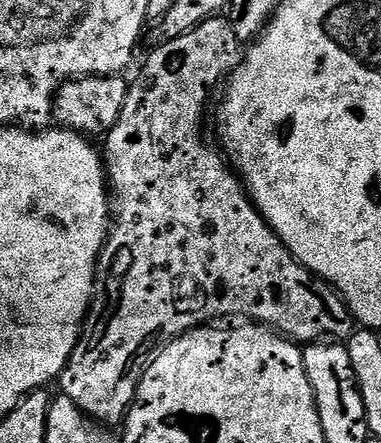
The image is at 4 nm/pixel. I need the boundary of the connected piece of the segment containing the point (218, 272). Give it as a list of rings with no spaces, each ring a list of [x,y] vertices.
[[[213,16],[195,26],[195,30],[191,30],[191,34],[183,34],[183,38],[175,38],[174,40],[166,40],[164,44],[156,45],[152,49],[154,52],[150,54],[145,60],[145,65],[137,72],[137,77],[132,77],[129,89],[127,90],[127,102],[123,102],[123,111],[119,113],[119,122],[115,122],[115,126],[104,137],[103,143],[103,163],[107,173],[107,187],[111,197],[111,227],[108,236],[105,237],[105,244],[101,247],[101,257],[97,260],[97,278],[93,282],[93,301],[89,303],[89,312],[85,316],[85,325],[81,328],[81,341],[75,346],[75,350],[71,354],[71,358],[67,362],[67,366],[61,372],[59,377],[60,395],[71,398],[71,402],[75,402],[75,406],[79,406],[79,410],[84,412],[91,420],[100,422],[105,426],[114,426],[113,424],[120,425],[124,421],[125,415],[129,412],[129,408],[133,405],[133,399],[137,393],[137,383],[141,381],[141,375],[145,373],[147,361],[158,351],[159,346],[164,345],[166,342],[173,340],[177,336],[182,336],[184,332],[190,332],[192,328],[199,328],[208,325],[210,322],[217,322],[220,316],[245,316],[246,321],[264,324],[266,328],[272,328],[273,331],[281,333],[282,336],[296,342],[301,346],[308,346],[314,342],[324,341],[326,338],[345,338],[354,331],[355,321],[349,312],[349,307],[345,305],[345,299],[339,295],[326,280],[320,280],[317,275],[311,270],[303,267],[298,260],[287,250],[287,246],[279,238],[279,234],[275,234],[275,230],[271,230],[271,226],[261,217],[261,211],[253,205],[253,200],[250,198],[248,192],[245,190],[245,185],[241,183],[241,177],[237,175],[236,171],[231,167],[228,159],[216,147],[209,148],[209,144],[205,141],[205,111],[209,108],[209,95],[216,90],[217,87],[222,87],[223,81],[236,70],[237,65],[241,63],[243,55],[243,42],[239,38],[235,38],[235,30],[231,26],[231,22],[224,16]]]

